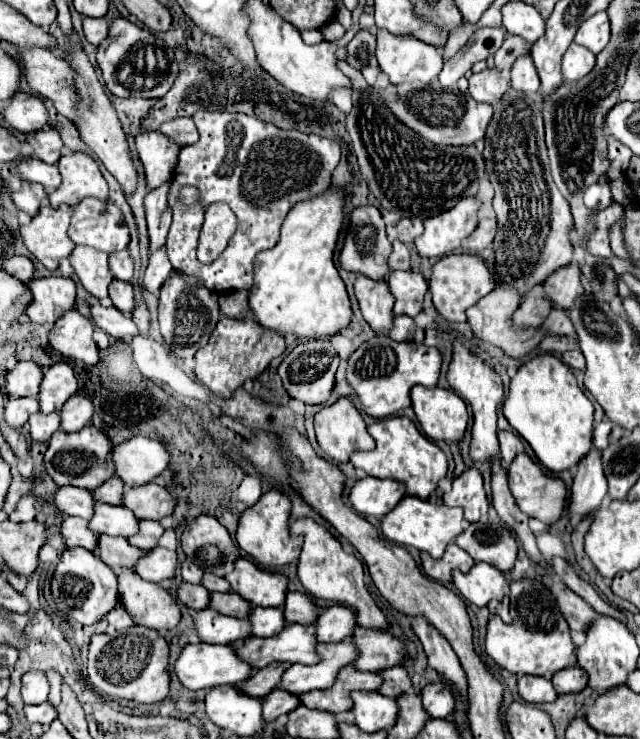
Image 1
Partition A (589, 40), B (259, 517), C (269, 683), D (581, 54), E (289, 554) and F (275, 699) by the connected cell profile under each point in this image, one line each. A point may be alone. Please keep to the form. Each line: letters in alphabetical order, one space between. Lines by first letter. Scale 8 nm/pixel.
A
B E
C
D
F

